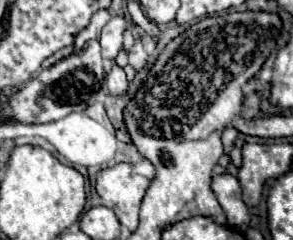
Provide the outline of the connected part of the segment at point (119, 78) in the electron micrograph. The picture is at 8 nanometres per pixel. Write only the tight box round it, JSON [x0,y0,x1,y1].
[107,64,127,94]

